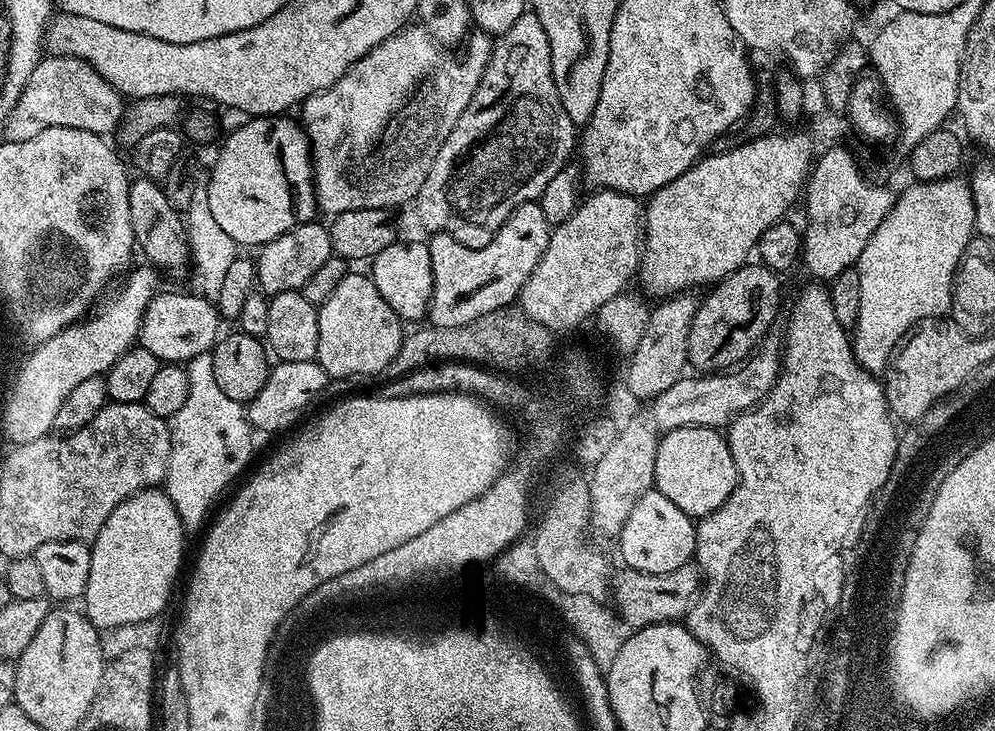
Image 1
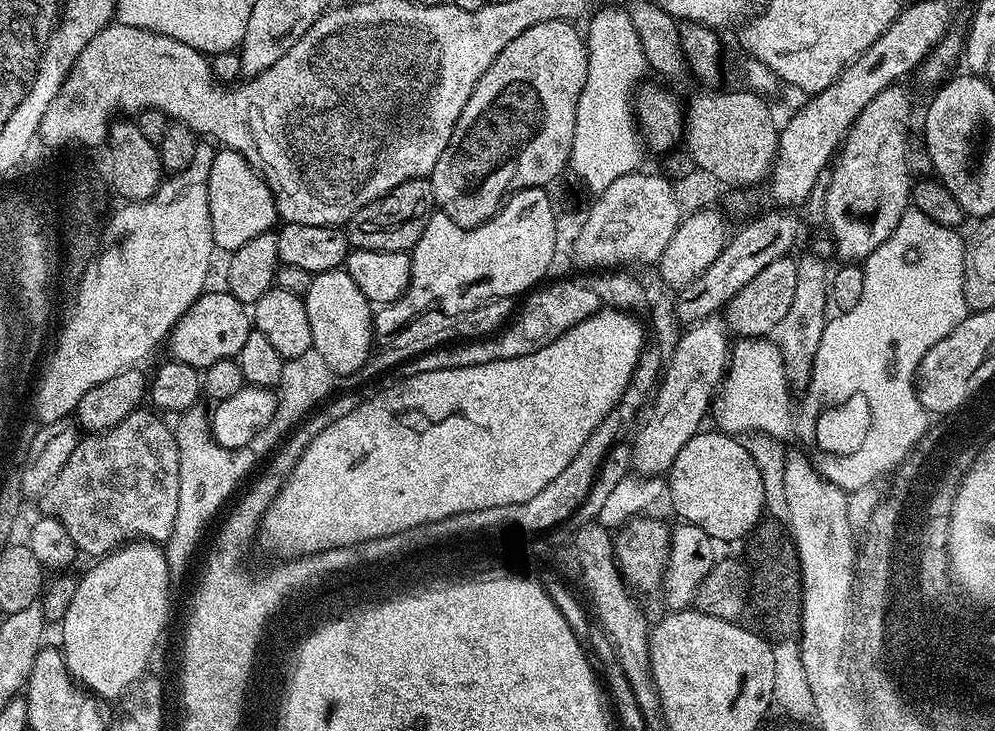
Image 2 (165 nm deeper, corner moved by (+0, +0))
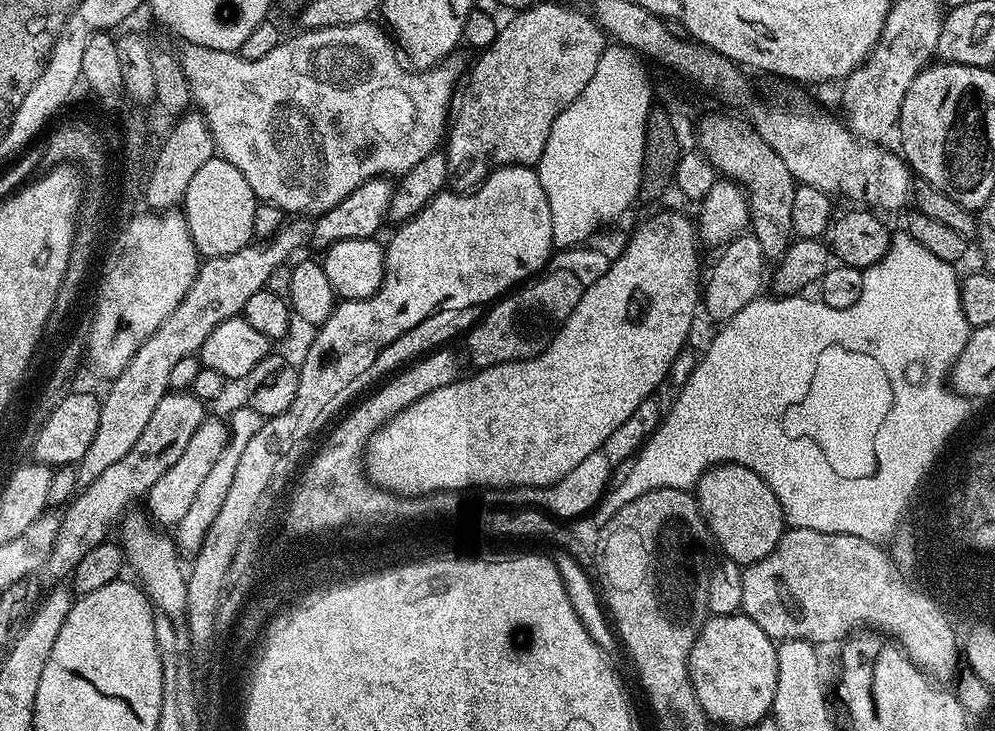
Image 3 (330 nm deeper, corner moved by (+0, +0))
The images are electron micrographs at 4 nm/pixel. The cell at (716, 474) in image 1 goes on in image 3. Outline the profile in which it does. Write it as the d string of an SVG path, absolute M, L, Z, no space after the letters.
M715 464L696 481L694 495L712 531L713 541L731 563L741 566L756 563L778 546L786 529L784 511L774 490L754 470L741 464Z

